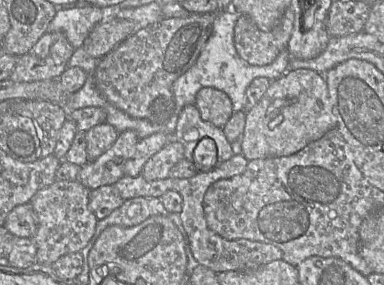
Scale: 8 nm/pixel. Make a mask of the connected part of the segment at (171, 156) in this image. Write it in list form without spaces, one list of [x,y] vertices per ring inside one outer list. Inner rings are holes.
[[[175,137],[143,167],[140,175],[148,181],[169,178],[171,169],[184,158],[184,147]]]

